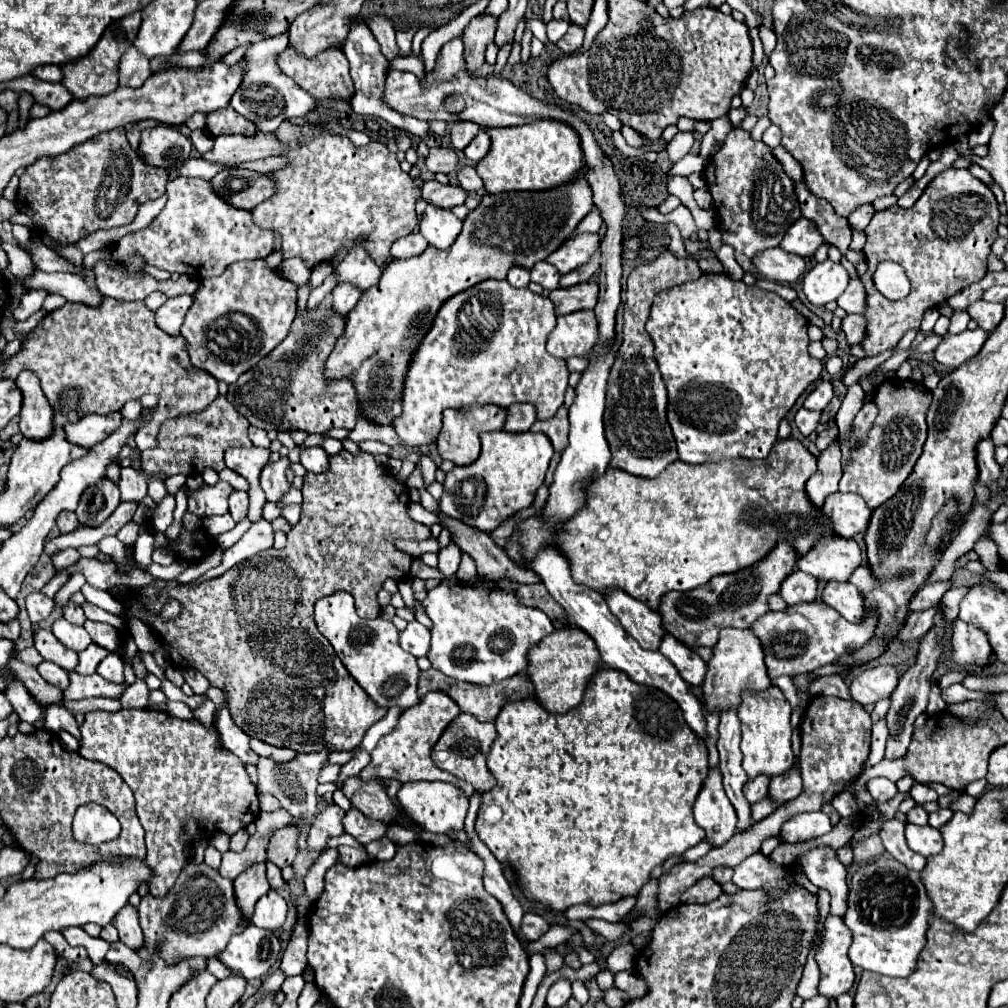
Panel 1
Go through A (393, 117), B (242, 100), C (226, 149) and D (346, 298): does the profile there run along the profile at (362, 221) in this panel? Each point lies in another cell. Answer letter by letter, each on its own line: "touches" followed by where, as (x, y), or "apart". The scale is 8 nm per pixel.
A: apart
B: touches (284, 121)
C: touches (280, 144)
D: apart

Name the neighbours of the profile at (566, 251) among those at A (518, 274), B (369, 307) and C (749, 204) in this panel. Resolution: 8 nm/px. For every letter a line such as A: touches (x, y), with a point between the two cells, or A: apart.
A: apart
B: touches (557, 248)
C: apart

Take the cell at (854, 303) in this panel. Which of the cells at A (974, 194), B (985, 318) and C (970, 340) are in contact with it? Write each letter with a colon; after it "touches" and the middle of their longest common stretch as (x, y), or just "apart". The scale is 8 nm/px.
A: touches (865, 293)
B: apart
C: apart

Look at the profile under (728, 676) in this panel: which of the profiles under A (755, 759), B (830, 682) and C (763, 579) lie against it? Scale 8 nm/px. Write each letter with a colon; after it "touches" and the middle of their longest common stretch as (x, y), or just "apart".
A: touches (751, 691)
B: apart
C: touches (726, 627)

